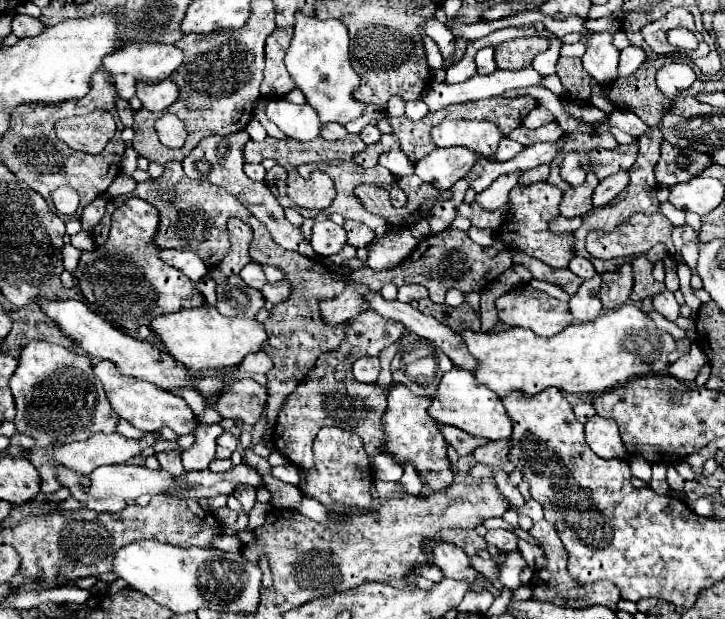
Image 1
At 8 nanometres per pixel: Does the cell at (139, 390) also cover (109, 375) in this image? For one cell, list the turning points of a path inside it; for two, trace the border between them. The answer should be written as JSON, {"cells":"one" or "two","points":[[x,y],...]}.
{"cells":"one","points":[[124,382]]}

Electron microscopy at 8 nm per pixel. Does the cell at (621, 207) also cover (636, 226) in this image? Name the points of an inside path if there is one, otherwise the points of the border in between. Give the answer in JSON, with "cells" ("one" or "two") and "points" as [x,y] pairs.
{"cells":"two","points":[[597,259],[591,257],[586,248],[586,236],[590,230],[611,232],[635,213],[653,214],[660,212]]}

